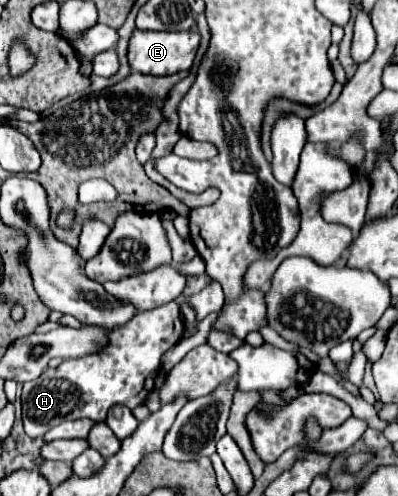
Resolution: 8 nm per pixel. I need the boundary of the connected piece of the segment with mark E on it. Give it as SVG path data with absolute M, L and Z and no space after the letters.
M134 30L128 46L128 60L132 70L154 76L170 76L182 70L190 70L200 44L198 32L142 32Z

